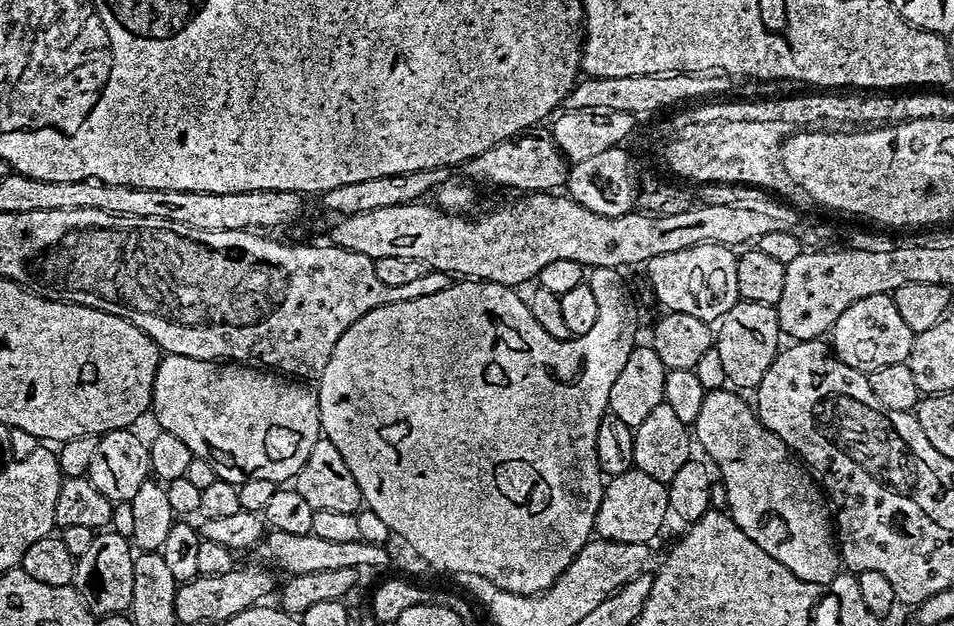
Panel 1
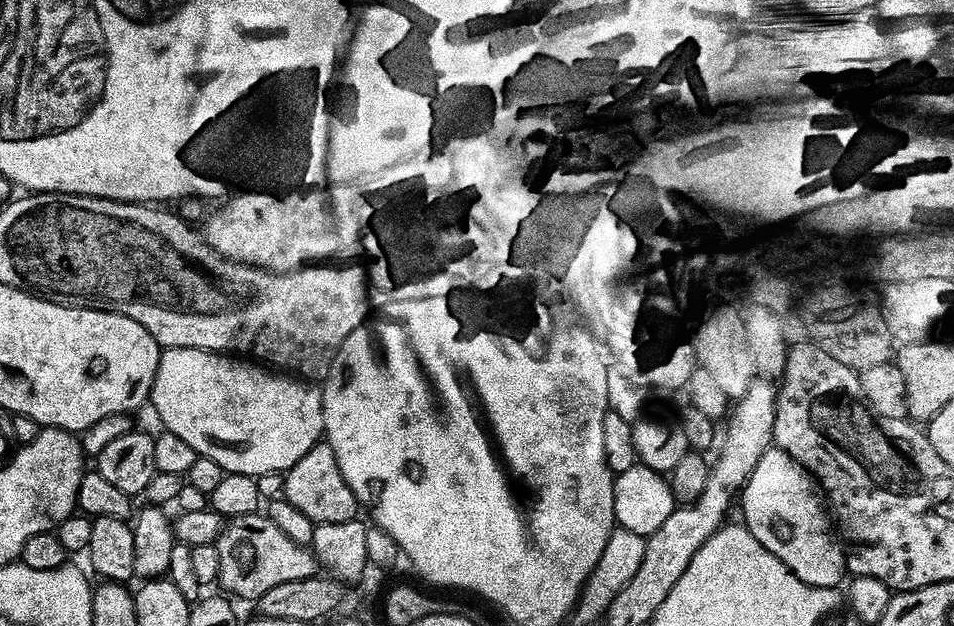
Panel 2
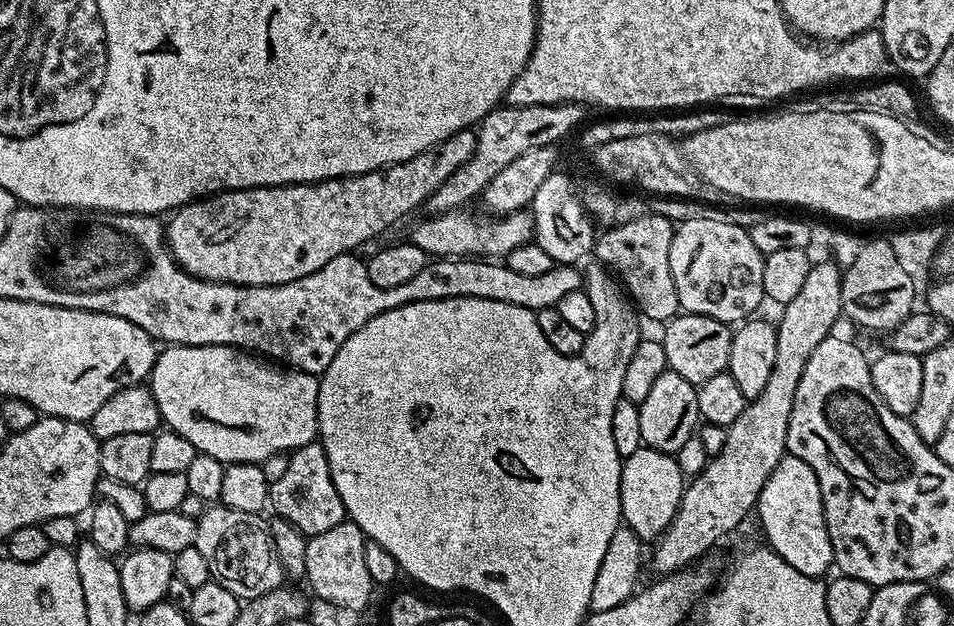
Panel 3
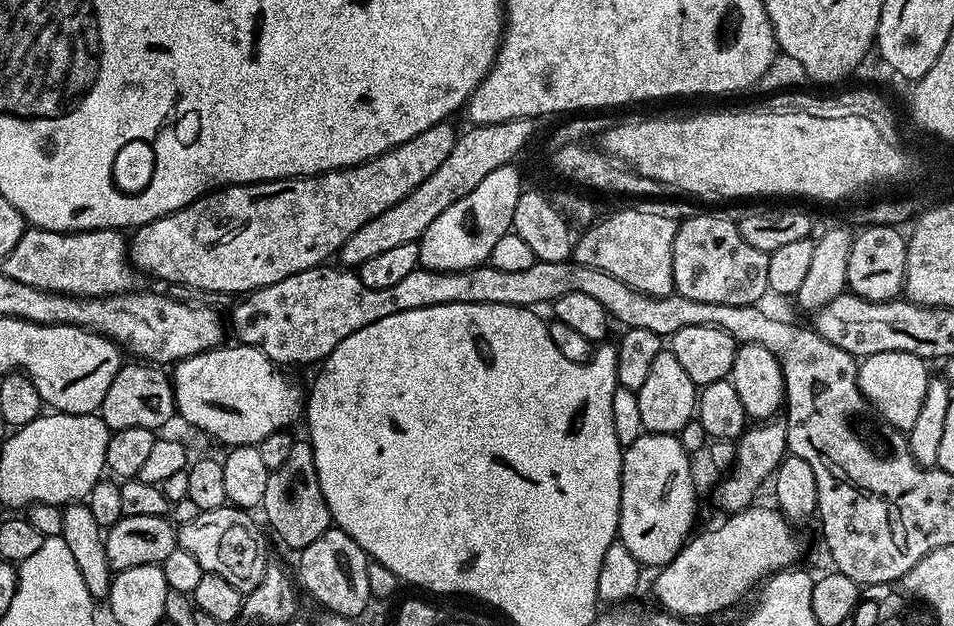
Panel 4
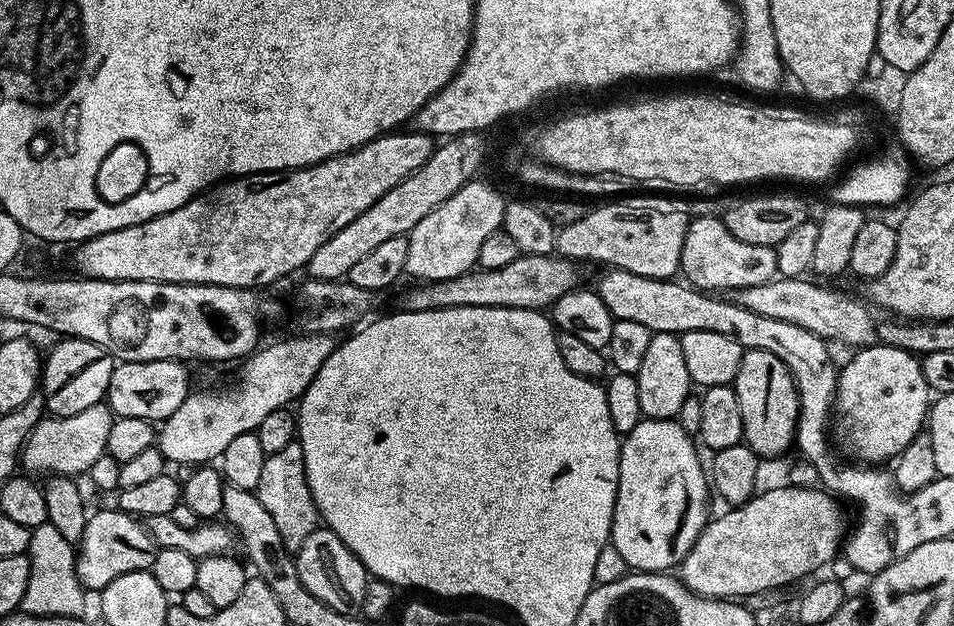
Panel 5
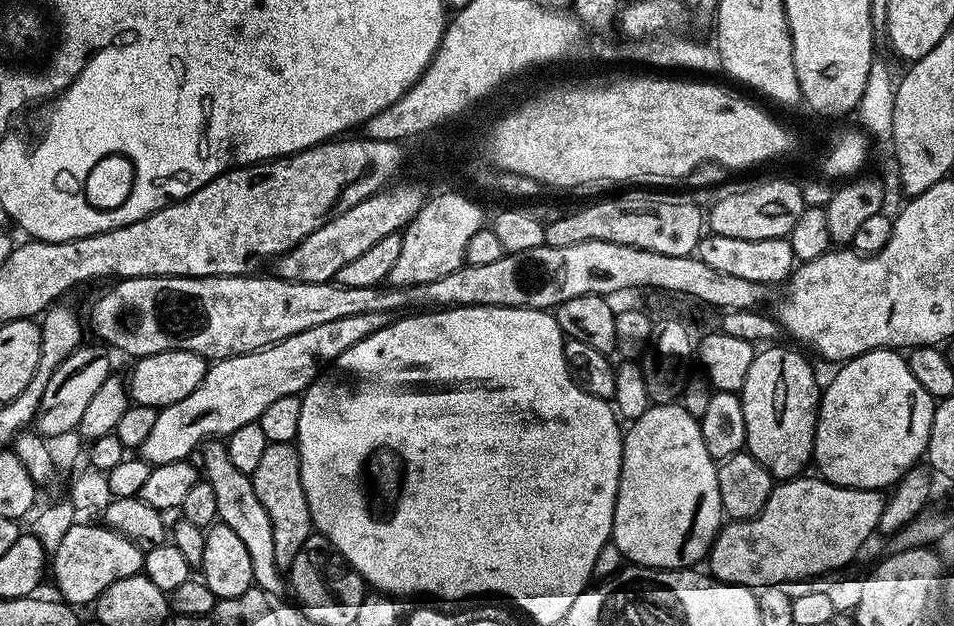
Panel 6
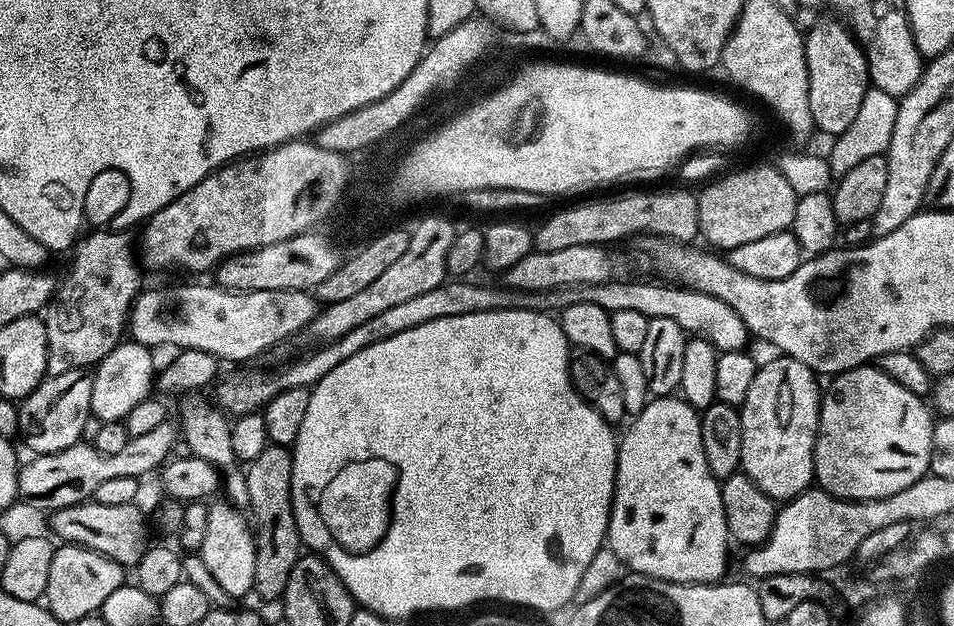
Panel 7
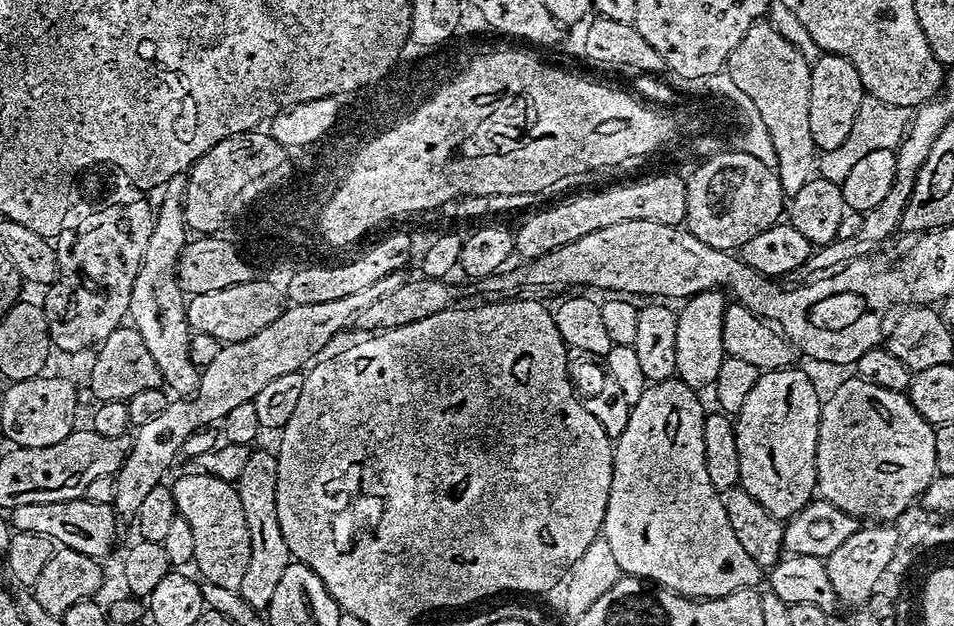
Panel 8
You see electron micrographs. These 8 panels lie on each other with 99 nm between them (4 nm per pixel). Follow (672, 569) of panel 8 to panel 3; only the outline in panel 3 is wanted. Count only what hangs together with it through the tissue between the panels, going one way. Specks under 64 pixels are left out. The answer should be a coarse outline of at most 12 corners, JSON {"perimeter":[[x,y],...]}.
{"perimeter":[[675,455],[620,465],[620,515],[641,542],[672,525],[686,487]]}

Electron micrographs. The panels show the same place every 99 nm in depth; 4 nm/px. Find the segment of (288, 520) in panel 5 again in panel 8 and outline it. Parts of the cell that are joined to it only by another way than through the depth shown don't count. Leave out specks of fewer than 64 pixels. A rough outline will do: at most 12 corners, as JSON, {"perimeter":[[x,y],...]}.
{"perimeter":[[277,453],[234,481],[250,530],[240,596],[267,610],[293,563],[278,526]]}

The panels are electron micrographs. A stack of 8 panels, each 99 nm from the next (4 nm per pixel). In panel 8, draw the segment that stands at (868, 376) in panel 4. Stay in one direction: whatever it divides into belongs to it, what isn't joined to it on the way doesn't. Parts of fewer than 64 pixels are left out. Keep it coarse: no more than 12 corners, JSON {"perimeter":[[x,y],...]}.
{"perimeter":[[859,378],[823,401],[816,492],[896,522],[936,471],[936,428]]}

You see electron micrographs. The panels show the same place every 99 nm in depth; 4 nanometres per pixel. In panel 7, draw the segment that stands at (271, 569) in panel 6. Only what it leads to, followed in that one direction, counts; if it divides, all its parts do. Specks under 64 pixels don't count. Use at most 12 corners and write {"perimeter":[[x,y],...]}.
{"perimeter":[[203,393],[179,400],[187,453],[214,465],[227,503],[247,509],[231,421]]}

